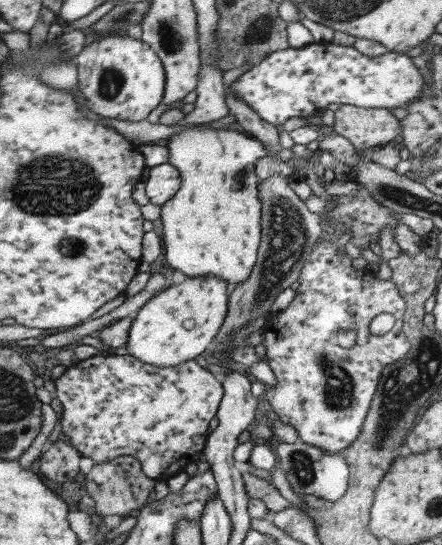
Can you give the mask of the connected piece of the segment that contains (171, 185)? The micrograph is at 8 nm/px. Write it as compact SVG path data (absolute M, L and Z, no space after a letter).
M169 163L150 167L144 182L148 202L161 206L171 199L180 187L178 176L178 172Z

